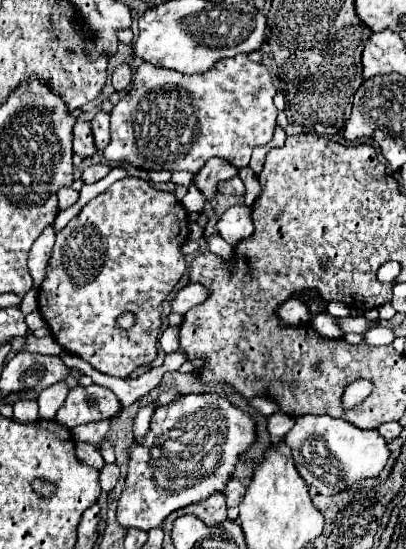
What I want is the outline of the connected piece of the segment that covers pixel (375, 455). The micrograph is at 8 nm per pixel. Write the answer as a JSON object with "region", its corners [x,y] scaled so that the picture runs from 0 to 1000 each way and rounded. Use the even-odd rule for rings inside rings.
{"region":[[[810,756],[732,760],[702,803],[722,818],[727,851],[751,880],[771,883],[791,902],[825,902],[874,876],[929,869],[958,836],[958,814],[929,785],[899,785]]]}

